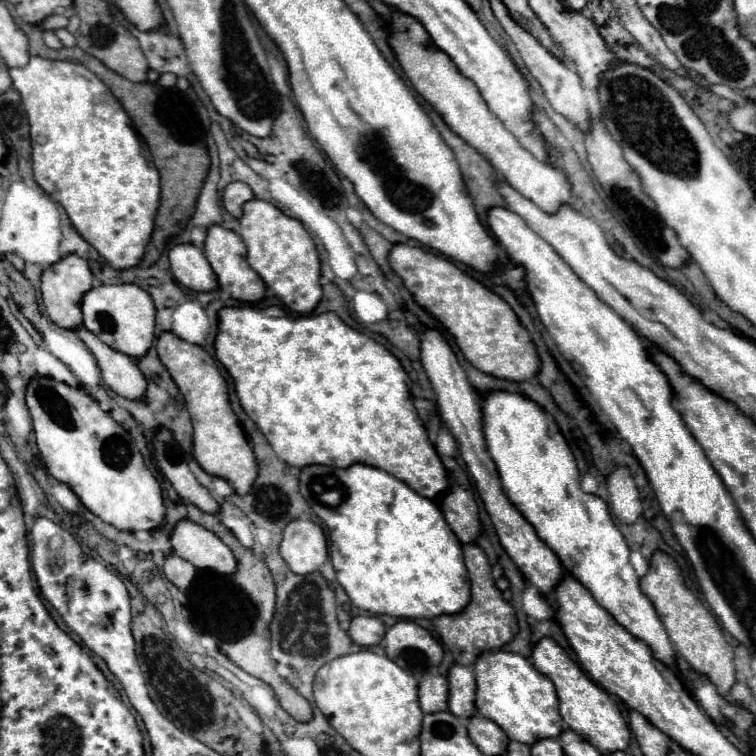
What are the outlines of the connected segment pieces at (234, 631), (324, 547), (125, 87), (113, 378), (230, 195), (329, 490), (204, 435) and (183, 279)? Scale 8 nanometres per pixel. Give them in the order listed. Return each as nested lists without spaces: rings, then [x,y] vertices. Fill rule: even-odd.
[[[186,505],[188,509],[188,519],[202,525],[208,531],[214,531],[222,543],[226,543],[238,561],[238,571],[236,575],[214,575],[210,577],[196,577],[190,591],[186,593],[190,599],[190,617],[200,631],[212,635],[218,639],[220,651],[232,659],[240,669],[246,673],[266,681],[278,695],[278,701],[284,711],[288,711],[296,721],[308,723],[312,719],[312,707],[310,703],[286,681],[278,675],[276,663],[270,657],[270,623],[276,611],[276,585],[272,579],[270,569],[262,559],[258,559],[250,549],[246,549],[230,529],[226,529],[220,519],[214,515],[208,515],[200,511],[194,505]]]
[[[304,519],[288,523],[280,543],[280,555],[298,575],[316,571],[328,559],[328,543],[322,527]]]
[[[20,21],[20,27],[22,31],[28,35],[30,39],[30,55],[36,55],[36,57],[44,57],[44,59],[64,59],[64,61],[76,61],[76,63],[82,63],[86,65],[92,73],[96,73],[108,87],[110,91],[120,99],[120,103],[124,105],[124,109],[128,111],[128,115],[132,117],[132,123],[136,127],[136,131],[146,139],[148,147],[150,147],[150,153],[154,157],[154,165],[160,173],[160,179],[162,179],[162,201],[160,201],[160,209],[158,209],[158,215],[156,215],[156,235],[152,235],[152,241],[150,241],[150,247],[144,255],[144,261],[142,261],[142,267],[152,267],[158,259],[160,259],[160,253],[162,249],[166,247],[166,241],[170,237],[174,237],[176,233],[180,233],[190,217],[194,215],[194,209],[196,209],[196,199],[200,195],[200,189],[204,185],[204,167],[206,167],[206,175],[208,175],[208,169],[210,169],[210,157],[208,157],[208,149],[204,143],[190,143],[190,145],[184,145],[184,143],[178,143],[170,131],[158,121],[158,117],[154,117],[154,107],[150,107],[150,95],[152,91],[156,91],[156,85],[148,85],[148,83],[132,83],[128,79],[124,79],[122,75],[116,75],[112,69],[104,67],[104,63],[100,63],[98,59],[92,59],[88,53],[80,51],[80,47],[74,47],[74,49],[60,49],[60,51],[52,51],[44,45],[42,41],[42,31],[40,27],[32,25],[32,23],[24,23]]]
[[[84,327],[76,329],[76,333],[88,345],[88,349],[94,353],[106,387],[110,387],[114,393],[118,393],[130,401],[144,397],[146,379],[144,379],[142,371],[138,369],[136,361],[132,361],[124,353],[112,351],[106,343],[96,339],[96,335],[92,335]]]
[[[230,183],[224,189],[224,195],[222,195],[224,207],[232,217],[240,217],[242,215],[242,205],[246,201],[250,201],[252,197],[254,197],[254,193],[246,183]]]
[[[362,463],[348,469],[324,465],[304,467],[300,473],[300,493],[310,509],[324,521],[338,583],[358,609],[396,619],[434,619],[440,615],[456,615],[466,609],[470,603],[470,579],[464,565],[462,543],[448,527],[434,501],[420,497],[404,481],[386,471]]]
[[[162,333],[156,341],[156,351],[164,367],[168,367],[172,379],[180,387],[188,403],[188,413],[194,425],[194,457],[200,467],[214,475],[226,479],[238,495],[248,495],[252,485],[258,477],[258,463],[252,451],[250,441],[246,439],[238,417],[234,415],[230,401],[228,401],[228,383],[222,377],[216,361],[202,349],[184,339],[176,337],[174,333]]]
[[[176,245],[170,249],[170,269],[178,283],[192,291],[216,291],[218,279],[204,251],[194,245]]]

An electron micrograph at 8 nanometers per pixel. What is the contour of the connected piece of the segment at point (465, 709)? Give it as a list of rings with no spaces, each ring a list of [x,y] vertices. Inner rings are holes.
[[[454,665],[448,673],[448,683],[450,683],[450,699],[448,699],[448,709],[456,717],[466,717],[470,719],[476,713],[476,679],[472,669]]]

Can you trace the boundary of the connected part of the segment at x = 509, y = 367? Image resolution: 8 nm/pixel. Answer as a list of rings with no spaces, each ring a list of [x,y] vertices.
[[[394,245],[390,265],[404,279],[406,289],[414,295],[418,305],[430,311],[454,335],[464,357],[476,369],[508,381],[528,381],[538,375],[540,357],[536,345],[526,327],[518,321],[518,315],[500,295],[464,273],[450,259],[422,247]]]

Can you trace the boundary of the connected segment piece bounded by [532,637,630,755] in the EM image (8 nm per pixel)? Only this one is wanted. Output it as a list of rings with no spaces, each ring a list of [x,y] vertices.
[[[542,639],[534,651],[532,651],[532,663],[534,667],[552,679],[556,685],[556,693],[560,699],[560,715],[570,731],[576,731],[588,743],[592,743],[602,755],[610,755],[612,751],[626,751],[630,743],[630,729],[616,705],[616,701],[600,689],[590,677],[570,659],[570,655],[554,641],[554,639]]]

